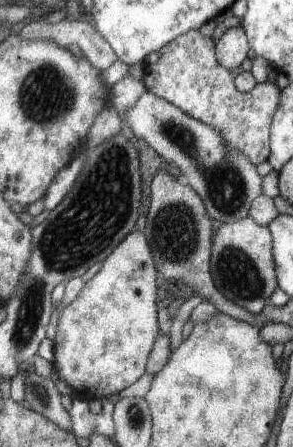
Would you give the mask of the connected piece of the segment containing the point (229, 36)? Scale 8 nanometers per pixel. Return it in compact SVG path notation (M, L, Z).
M243 26L232 27L215 44L217 61L228 70L236 70L250 52L249 38Z

